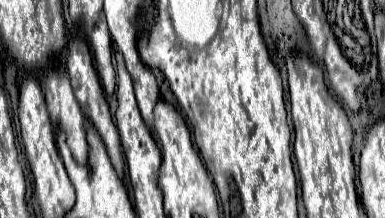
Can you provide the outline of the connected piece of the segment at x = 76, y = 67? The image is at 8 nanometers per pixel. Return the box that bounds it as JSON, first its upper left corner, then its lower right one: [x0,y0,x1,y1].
[67,38,125,178]

